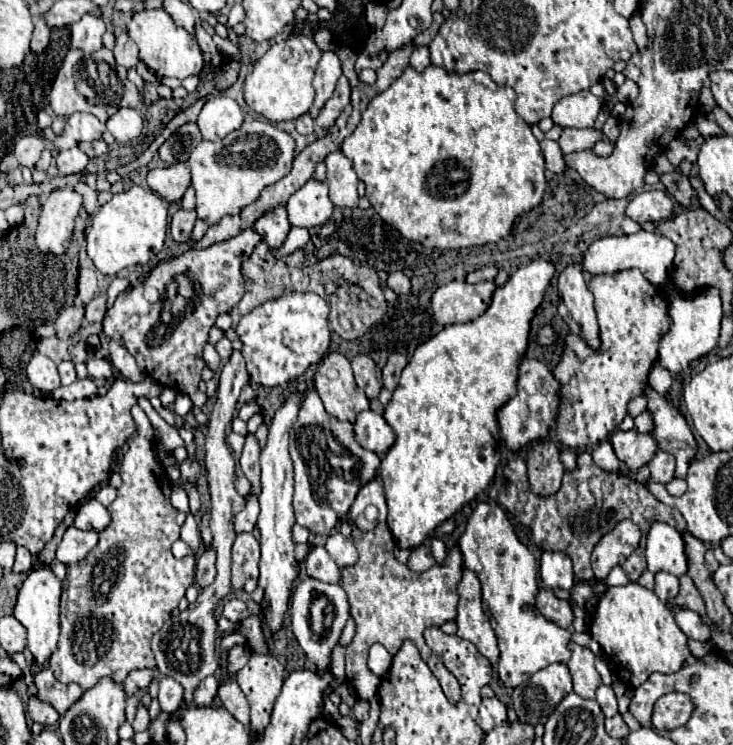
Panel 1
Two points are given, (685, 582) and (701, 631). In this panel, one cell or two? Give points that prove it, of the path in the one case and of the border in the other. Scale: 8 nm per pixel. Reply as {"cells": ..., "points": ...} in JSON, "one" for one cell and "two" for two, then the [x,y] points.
{"cells":"two","points":[[674,611],[679,608],[686,608],[691,609],[692,611],[696,611],[696,613],[699,613],[703,617],[703,620],[711,628]]}

